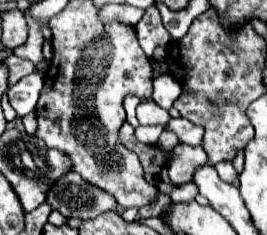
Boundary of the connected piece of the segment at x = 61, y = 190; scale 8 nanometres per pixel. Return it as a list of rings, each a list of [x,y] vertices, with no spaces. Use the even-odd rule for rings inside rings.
[[[66,173],[56,181],[46,197],[46,203],[52,209],[60,211],[64,217],[78,217],[78,219],[92,219],[108,209],[116,211],[116,201],[102,189],[86,183],[76,173]]]

